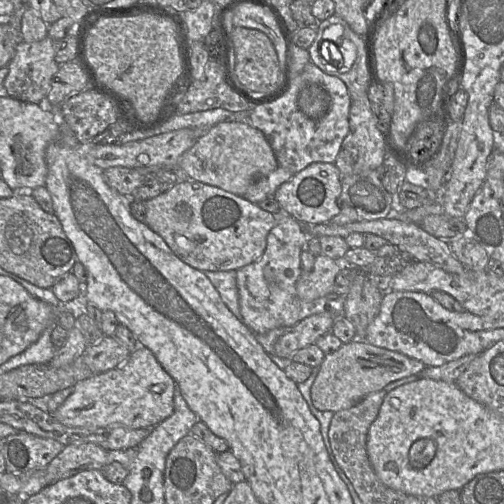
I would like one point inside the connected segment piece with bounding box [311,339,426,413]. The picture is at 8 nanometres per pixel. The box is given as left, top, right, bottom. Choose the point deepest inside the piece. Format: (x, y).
(357, 369)

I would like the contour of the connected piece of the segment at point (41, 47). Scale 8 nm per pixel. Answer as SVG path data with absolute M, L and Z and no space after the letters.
M49 36L36 42L21 41L7 65L8 74L4 79L4 87L8 96L24 102L44 104L52 77L59 68L54 55L54 40Z

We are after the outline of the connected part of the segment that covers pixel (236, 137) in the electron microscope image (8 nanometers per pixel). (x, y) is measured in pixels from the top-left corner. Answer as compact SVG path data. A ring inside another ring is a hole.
M223 121L211 127L187 150L173 168L177 175L187 174L198 182L217 186L244 196L248 187L259 177L278 167L275 154L264 134L246 122Z

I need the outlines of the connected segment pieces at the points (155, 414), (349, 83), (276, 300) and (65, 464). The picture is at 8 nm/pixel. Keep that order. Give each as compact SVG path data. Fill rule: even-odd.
M139 345L122 365L76 383L72 394L52 414L69 427L154 428L173 413L175 387L154 354Z
M336 14L323 21L319 21L316 26L316 31L317 35L311 46L308 48L310 61L319 67L323 72L341 79L348 88L351 100L368 96L369 83L361 36L357 35L348 23ZM323 41L332 42L338 47L342 55L341 67L336 67L331 61L327 60L323 56L321 52L321 42Z
M284 212L276 215L277 223L267 236L263 255L236 271L239 305L244 323L255 334L262 334L278 327L291 327L316 313L329 312L336 317L343 317L346 295L331 292L311 301L298 297L296 284L302 273L301 252L309 235L306 226L291 215Z
M96 444L66 445L46 467L46 485L49 486L85 470L102 470L109 463L109 451Z

